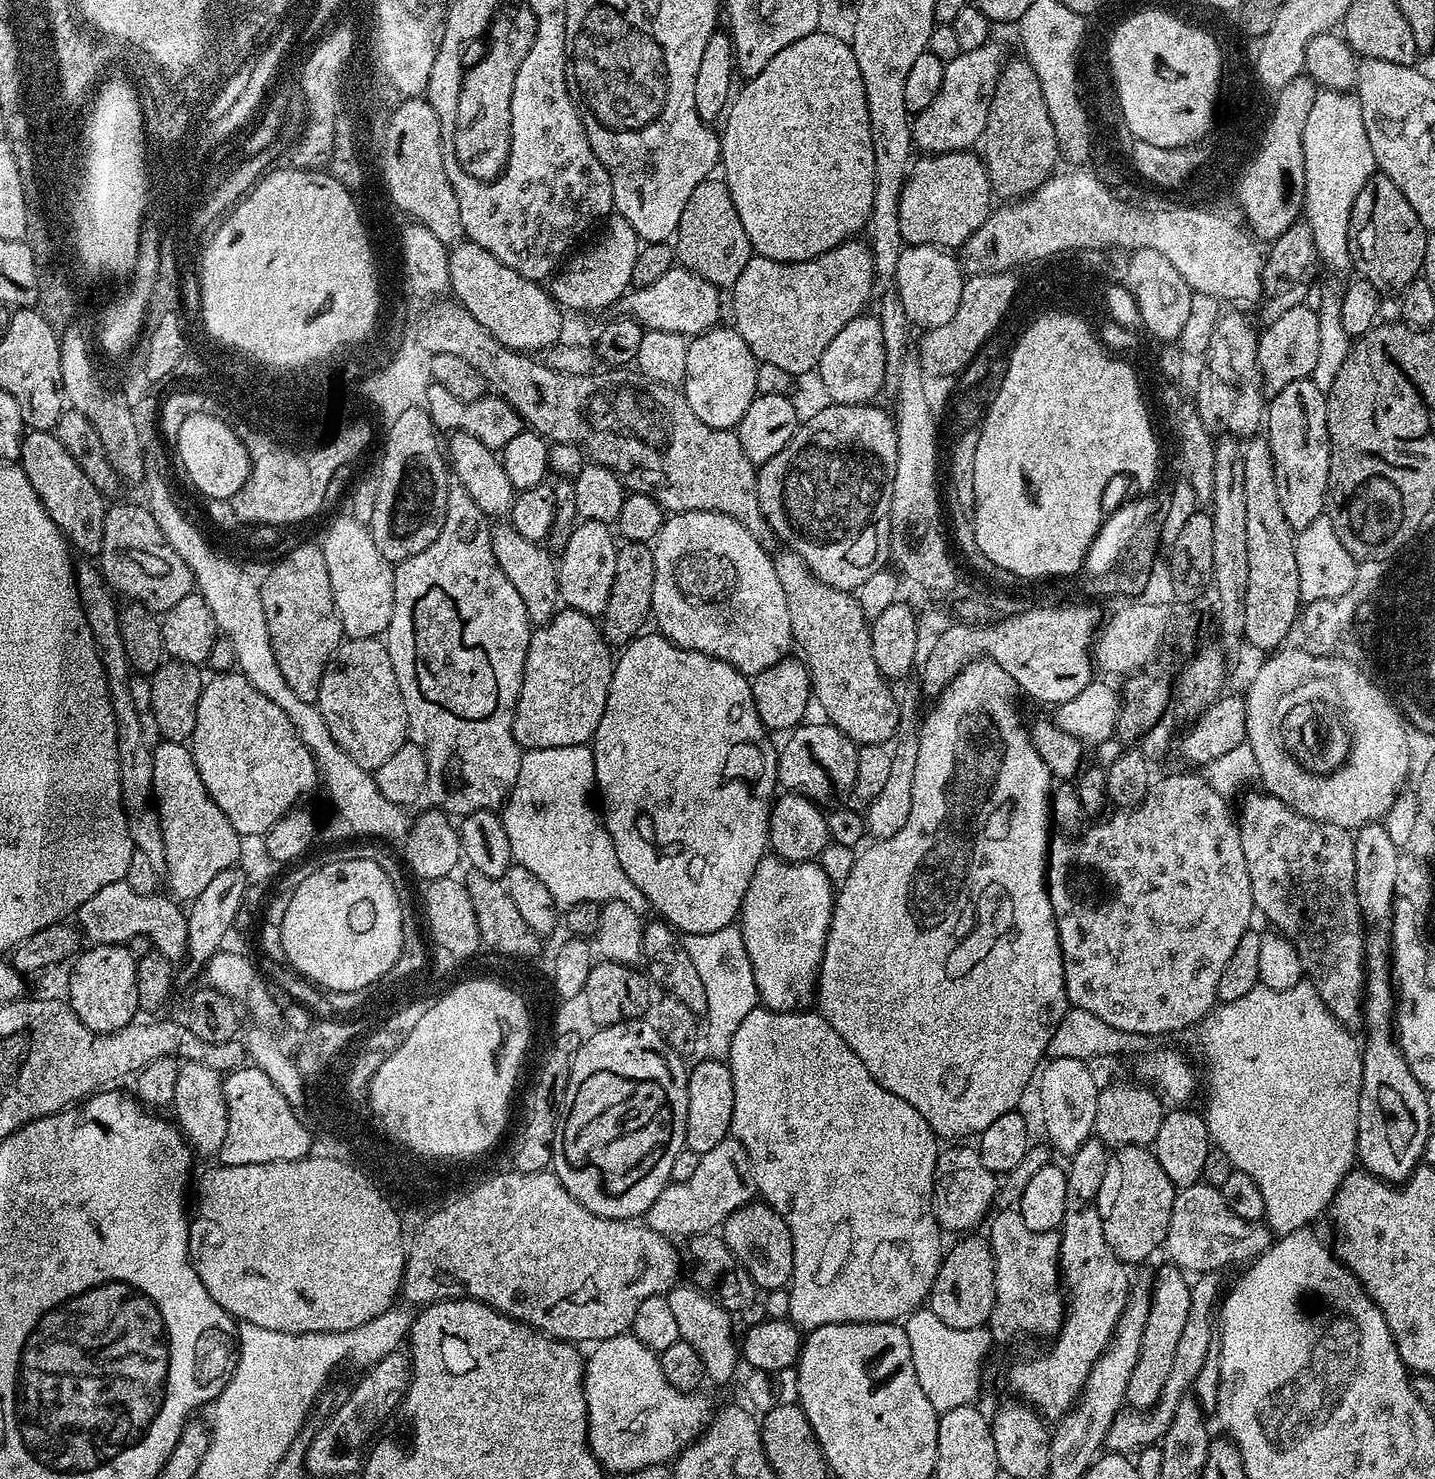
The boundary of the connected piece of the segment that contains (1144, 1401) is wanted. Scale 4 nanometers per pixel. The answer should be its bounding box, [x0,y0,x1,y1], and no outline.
[1124,1262,1192,1410]

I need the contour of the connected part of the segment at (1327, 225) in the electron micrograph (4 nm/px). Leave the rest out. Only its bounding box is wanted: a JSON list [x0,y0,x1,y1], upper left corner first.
[1302,91,1377,268]

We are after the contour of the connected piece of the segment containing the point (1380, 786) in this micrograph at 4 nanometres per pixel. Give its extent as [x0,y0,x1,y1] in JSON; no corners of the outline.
[1244,646,1406,830]

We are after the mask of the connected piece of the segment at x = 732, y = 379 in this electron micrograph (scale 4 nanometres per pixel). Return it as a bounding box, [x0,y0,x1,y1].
[682,326,758,429]

